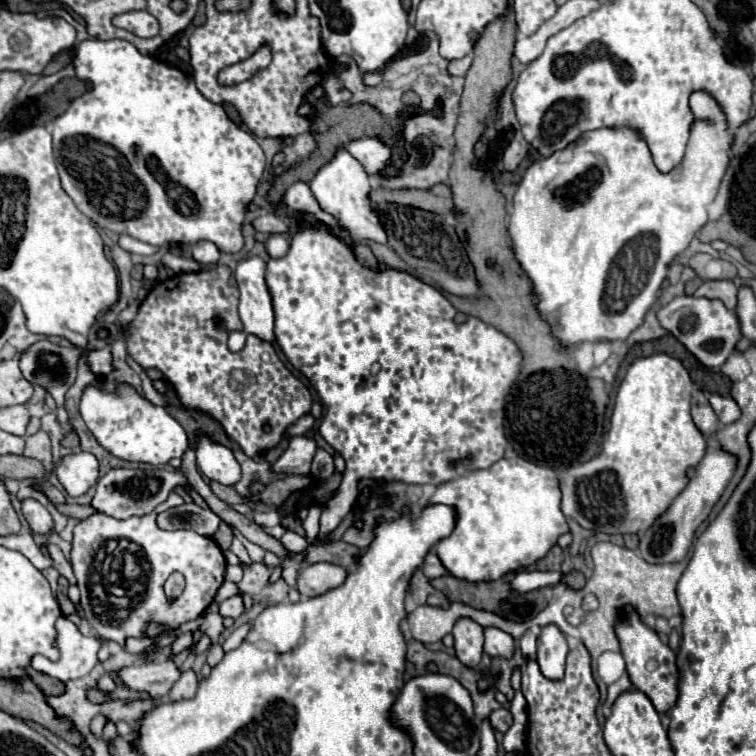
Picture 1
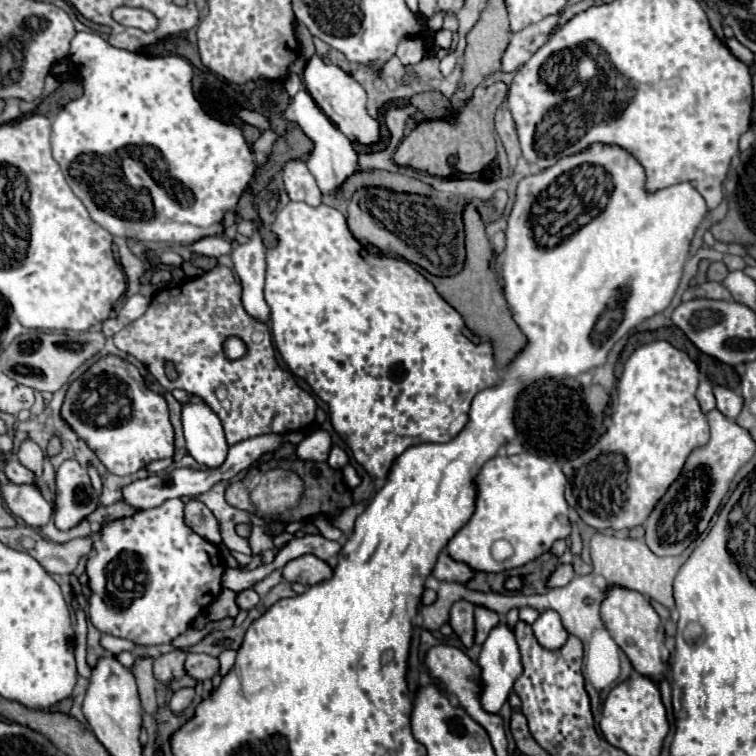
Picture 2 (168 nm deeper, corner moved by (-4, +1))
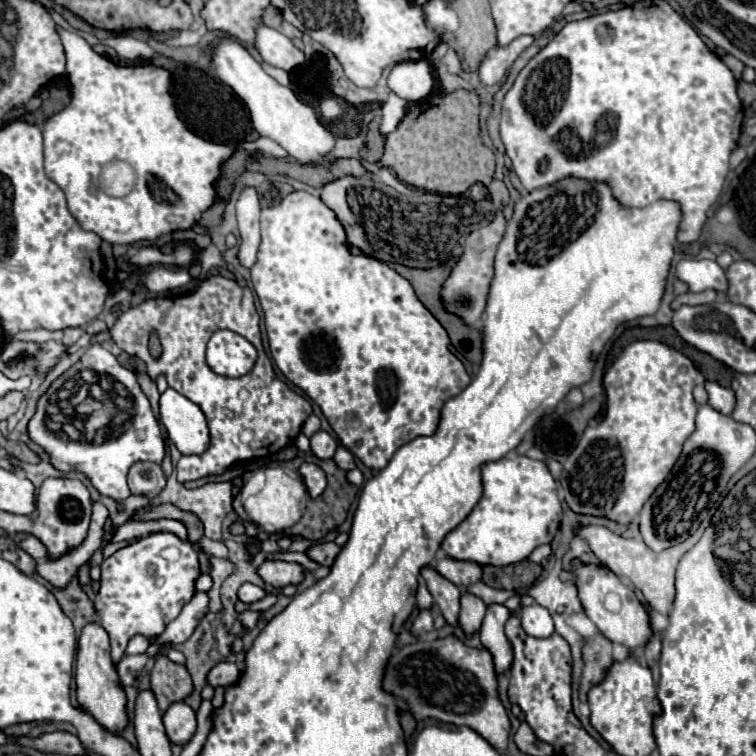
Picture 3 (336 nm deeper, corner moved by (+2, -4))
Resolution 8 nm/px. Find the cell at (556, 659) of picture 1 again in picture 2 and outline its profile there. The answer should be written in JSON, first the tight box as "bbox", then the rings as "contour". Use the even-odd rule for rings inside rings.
{"bbox":[532,609,568,649],"contour":[[[552,609],[542,611],[540,617],[532,623],[532,629],[534,629],[538,643],[546,649],[560,649],[568,639],[568,633],[562,627],[560,615]]]}

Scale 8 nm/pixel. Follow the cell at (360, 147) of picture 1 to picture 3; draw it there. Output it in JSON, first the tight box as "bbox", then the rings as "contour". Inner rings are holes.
{"bbox":[256,24,306,74],"contour":[[[264,24],[256,32],[256,48],[266,64],[282,68],[288,74],[306,66],[304,52],[298,50],[290,38]]]}

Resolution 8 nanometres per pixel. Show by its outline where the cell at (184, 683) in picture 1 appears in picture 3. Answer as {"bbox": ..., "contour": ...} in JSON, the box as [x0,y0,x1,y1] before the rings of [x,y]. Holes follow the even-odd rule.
{"bbox":[164,702,196,744],"contour":[[[174,702],[164,712],[166,734],[176,744],[186,744],[196,730],[196,714],[186,702]]]}

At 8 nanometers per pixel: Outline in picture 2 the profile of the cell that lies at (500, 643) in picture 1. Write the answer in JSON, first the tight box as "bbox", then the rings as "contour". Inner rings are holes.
{"bbox":[474,607,500,645],"contour":[[[476,607],[474,609],[474,623],[476,623],[476,633],[474,633],[474,643],[482,645],[490,633],[490,629],[500,621],[500,615],[486,609],[486,607]]]}

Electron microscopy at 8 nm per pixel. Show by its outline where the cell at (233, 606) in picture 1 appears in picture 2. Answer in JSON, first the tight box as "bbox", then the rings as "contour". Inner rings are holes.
{"bbox":[236,589,260,609],"contour":[[[244,589],[244,591],[240,591],[240,593],[238,593],[238,599],[236,599],[236,603],[238,603],[240,609],[252,609],[258,601],[260,601],[260,597],[258,597],[258,593],[256,593],[254,589]]]}

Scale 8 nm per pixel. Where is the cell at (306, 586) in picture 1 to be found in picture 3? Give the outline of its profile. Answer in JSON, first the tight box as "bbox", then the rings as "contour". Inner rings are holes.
{"bbox":[258,560,304,588],"contour":[[[264,560],[258,566],[258,572],[266,584],[272,588],[284,588],[288,584],[300,584],[304,580],[304,568],[296,562],[282,560]]]}

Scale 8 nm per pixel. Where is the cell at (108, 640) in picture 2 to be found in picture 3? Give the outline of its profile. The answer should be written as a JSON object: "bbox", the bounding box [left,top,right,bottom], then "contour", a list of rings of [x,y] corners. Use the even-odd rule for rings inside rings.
{"bbox":[126,636,148,654],"contour":[[[134,636],[134,638],[128,642],[126,654],[142,654],[146,648],[148,648],[148,638],[144,638],[144,636]]]}

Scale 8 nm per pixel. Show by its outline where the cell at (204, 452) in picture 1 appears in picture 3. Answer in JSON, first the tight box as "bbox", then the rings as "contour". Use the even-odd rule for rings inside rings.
{"bbox":[160,388,210,456],"contour":[[[172,388],[160,396],[160,420],[184,456],[204,454],[208,450],[210,430],[204,412]]]}

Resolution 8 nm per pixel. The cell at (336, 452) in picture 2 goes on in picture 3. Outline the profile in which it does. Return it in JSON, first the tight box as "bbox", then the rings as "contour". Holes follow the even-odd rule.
{"bbox":[334,448,354,471],"contour":[[[338,448],[336,450],[336,454],[334,454],[334,462],[338,464],[338,468],[342,468],[342,470],[349,471],[354,468],[354,456],[350,454],[350,450],[346,450],[346,448]]]}

